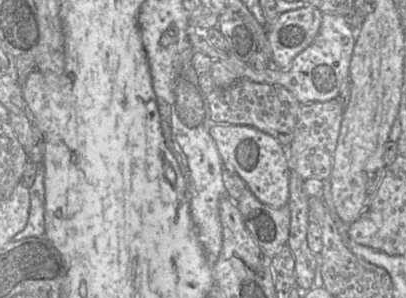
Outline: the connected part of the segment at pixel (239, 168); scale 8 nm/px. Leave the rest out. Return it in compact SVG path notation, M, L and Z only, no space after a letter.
M217 123L211 126L209 132L216 143L223 167L231 166L259 201L273 208L288 203L291 161L287 147L270 134L247 125Z

